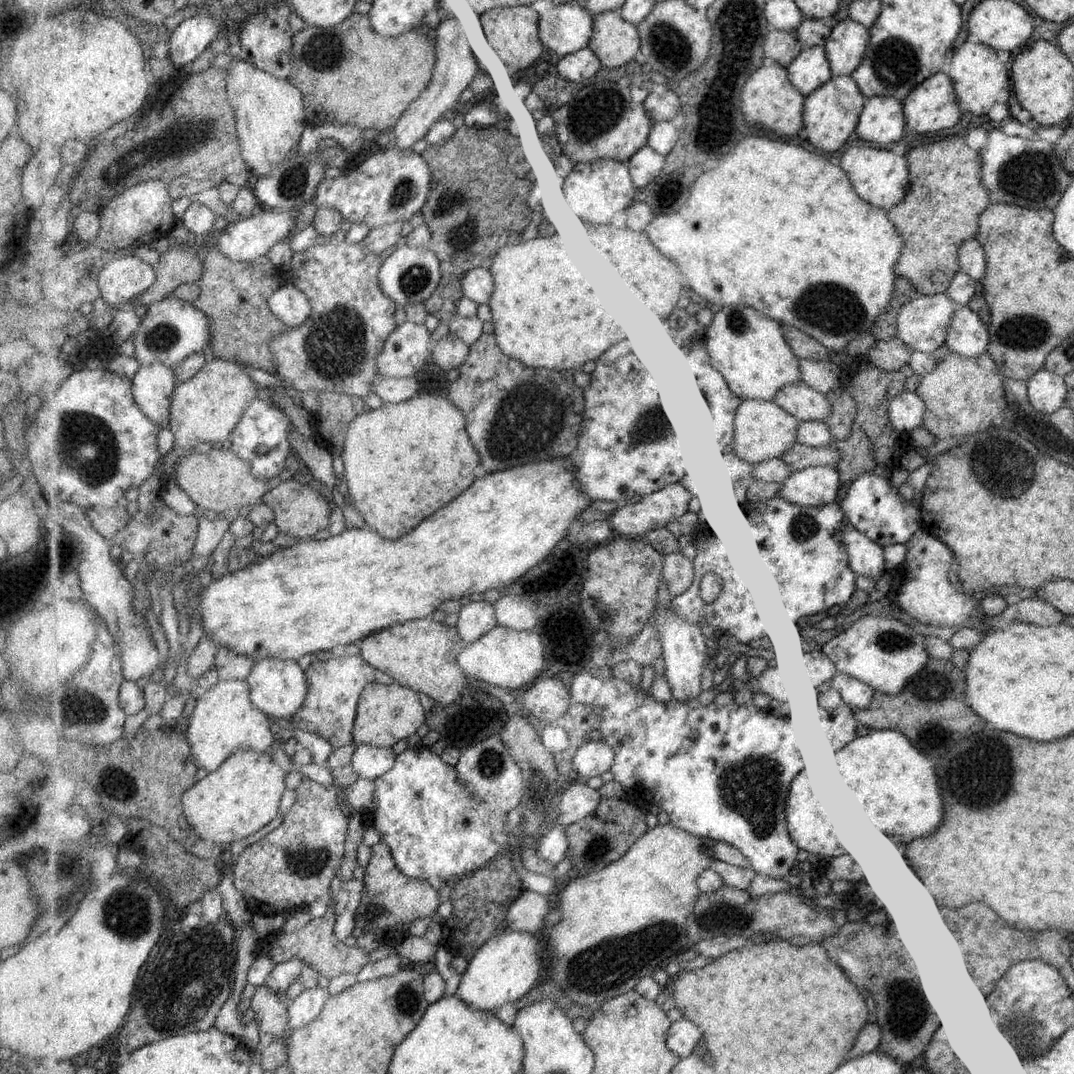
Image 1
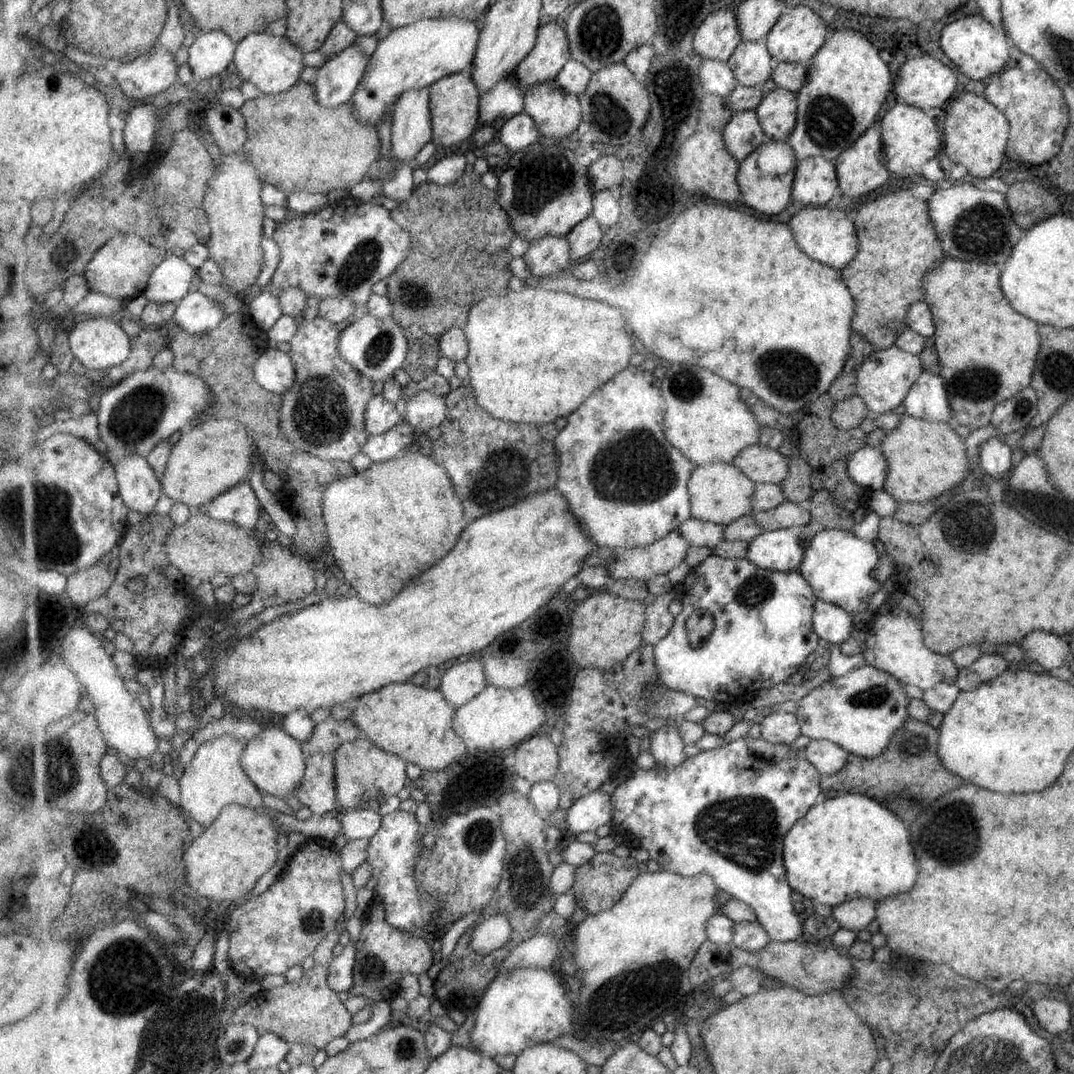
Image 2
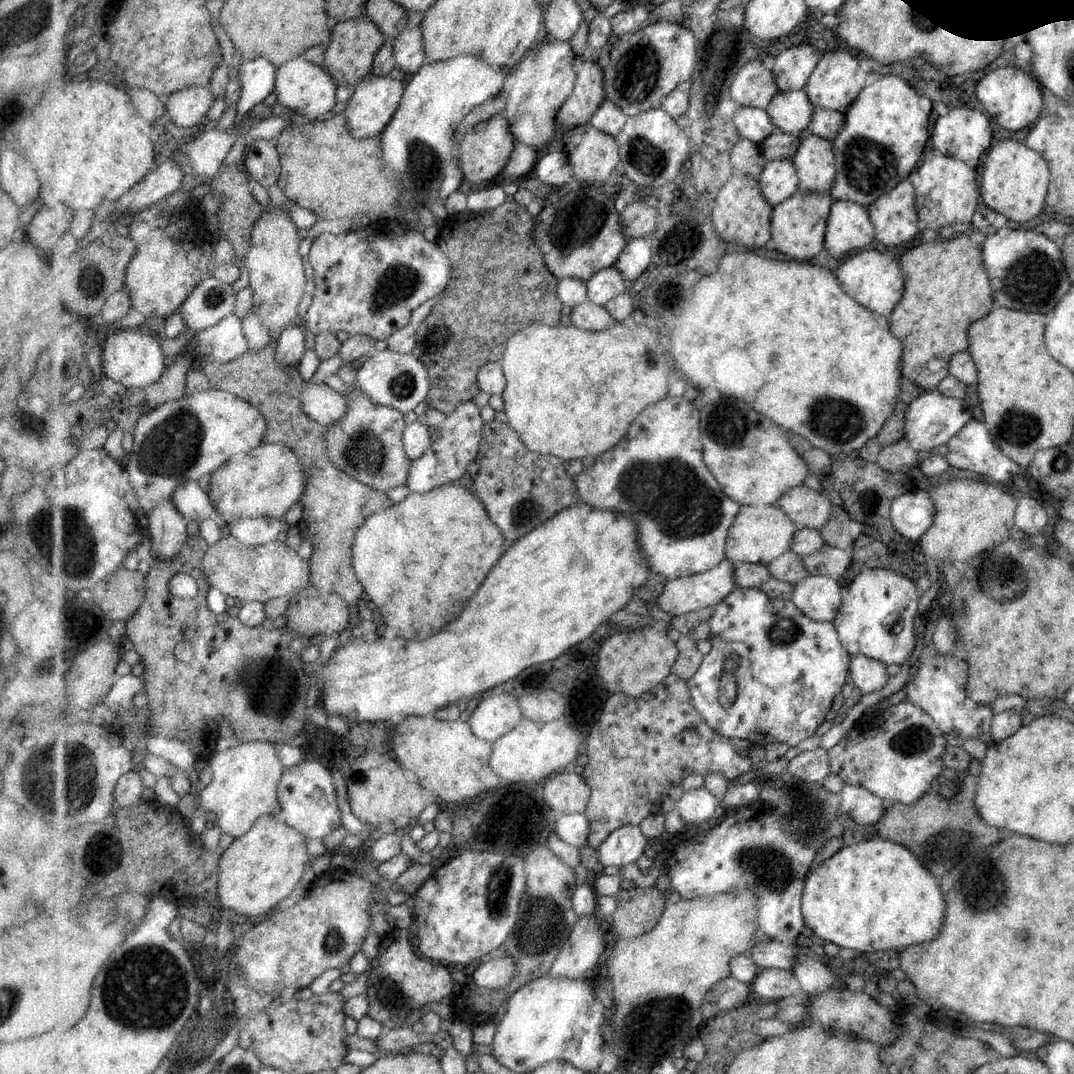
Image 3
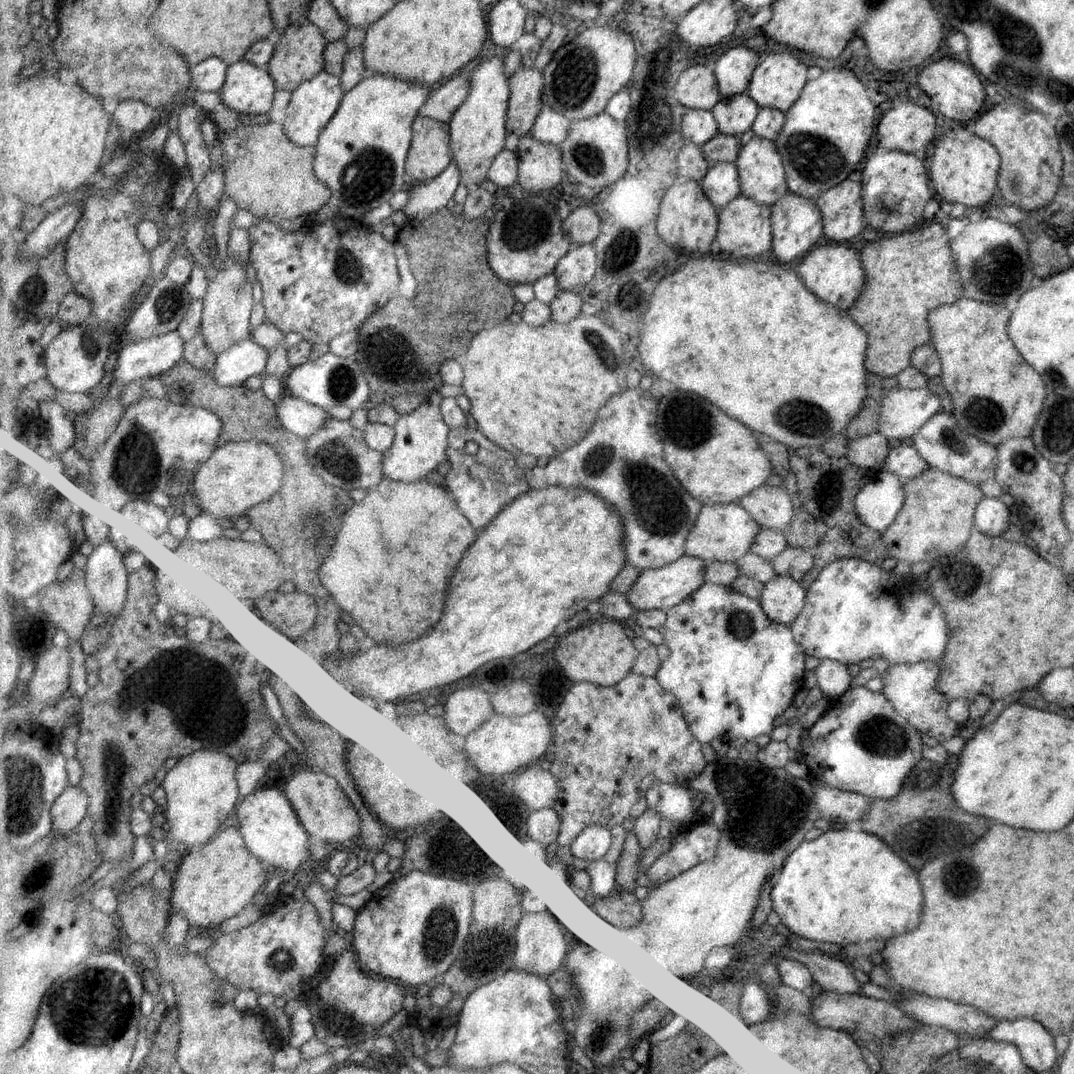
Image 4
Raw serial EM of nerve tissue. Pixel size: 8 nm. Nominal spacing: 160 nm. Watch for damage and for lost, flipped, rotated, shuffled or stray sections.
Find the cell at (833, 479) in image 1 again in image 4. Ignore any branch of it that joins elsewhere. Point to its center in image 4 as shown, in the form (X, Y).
(783, 599)

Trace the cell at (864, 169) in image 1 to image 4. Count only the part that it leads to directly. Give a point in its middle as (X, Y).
(835, 273)

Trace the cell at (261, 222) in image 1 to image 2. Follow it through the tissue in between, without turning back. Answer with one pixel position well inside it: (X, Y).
(198, 314)

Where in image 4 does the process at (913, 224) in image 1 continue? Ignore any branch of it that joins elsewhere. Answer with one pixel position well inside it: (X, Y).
(908, 275)

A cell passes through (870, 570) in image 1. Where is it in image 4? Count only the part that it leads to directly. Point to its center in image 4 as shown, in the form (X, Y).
(831, 678)

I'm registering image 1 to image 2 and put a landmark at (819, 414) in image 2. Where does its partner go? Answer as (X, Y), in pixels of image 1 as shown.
(873, 355)

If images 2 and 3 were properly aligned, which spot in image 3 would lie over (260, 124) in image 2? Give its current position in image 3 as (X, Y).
(303, 149)

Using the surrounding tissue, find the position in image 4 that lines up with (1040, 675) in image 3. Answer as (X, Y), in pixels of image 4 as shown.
(997, 666)

